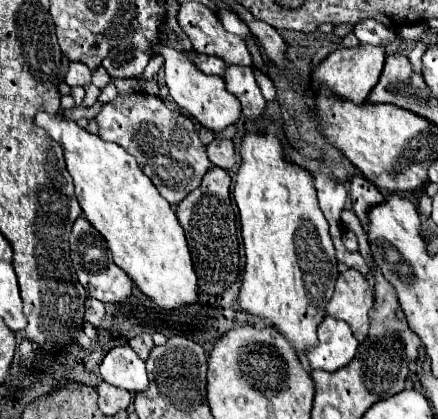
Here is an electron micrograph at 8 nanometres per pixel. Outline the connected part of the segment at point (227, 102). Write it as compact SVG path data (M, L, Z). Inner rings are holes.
M154 44L153 50L159 50L166 62L164 62L164 70L166 70L166 86L170 90L172 100L188 110L202 126L210 128L212 132L222 132L224 128L236 124L236 120L240 118L240 102L236 96L232 96L226 90L226 84L222 80L222 76L208 76L204 72L200 72L188 58L182 56L182 52L172 50L170 47L162 47Z

